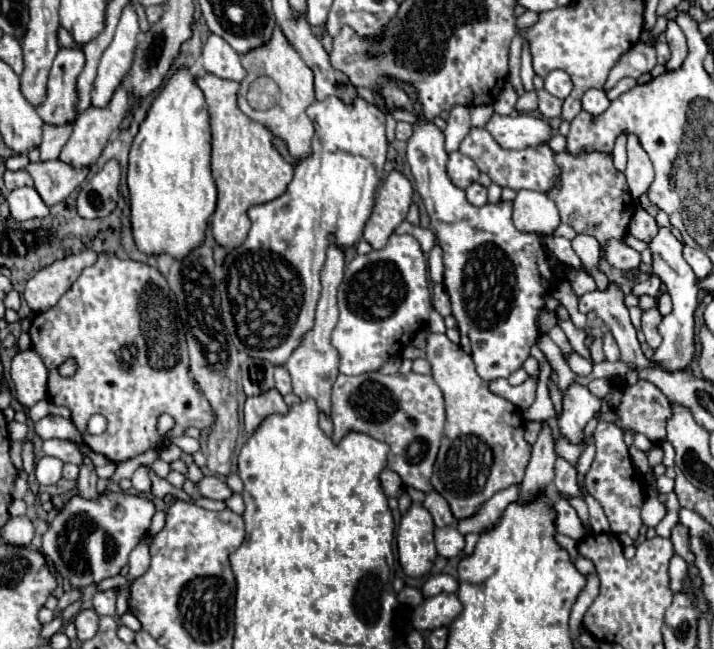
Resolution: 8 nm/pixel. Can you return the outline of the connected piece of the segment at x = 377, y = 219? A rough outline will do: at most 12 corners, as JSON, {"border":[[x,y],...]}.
{"border":[[390,172],[376,194],[364,240],[380,250],[406,220],[412,186]]}

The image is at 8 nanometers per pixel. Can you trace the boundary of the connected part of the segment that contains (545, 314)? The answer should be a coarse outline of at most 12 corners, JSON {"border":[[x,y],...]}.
{"border":[[542,310],[538,330],[548,332],[556,324],[556,314]]}

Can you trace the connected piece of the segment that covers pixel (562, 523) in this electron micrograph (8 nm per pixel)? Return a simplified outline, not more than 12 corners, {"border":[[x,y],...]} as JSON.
{"border":[[564,498],[552,502],[554,526],[578,542],[588,532]]}

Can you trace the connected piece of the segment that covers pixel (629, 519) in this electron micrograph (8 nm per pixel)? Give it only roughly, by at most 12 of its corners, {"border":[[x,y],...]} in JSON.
{"border":[[600,420],[586,488],[612,532],[636,540],[642,476],[622,430]]}

